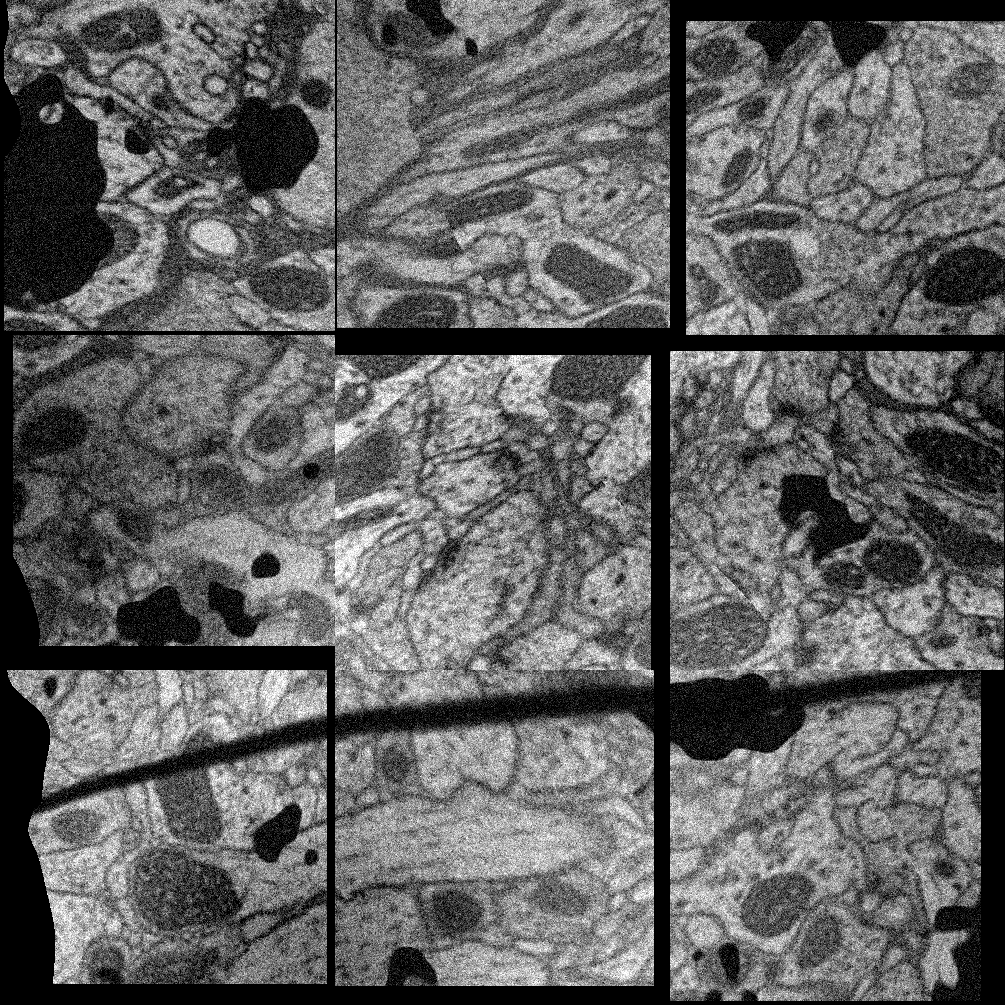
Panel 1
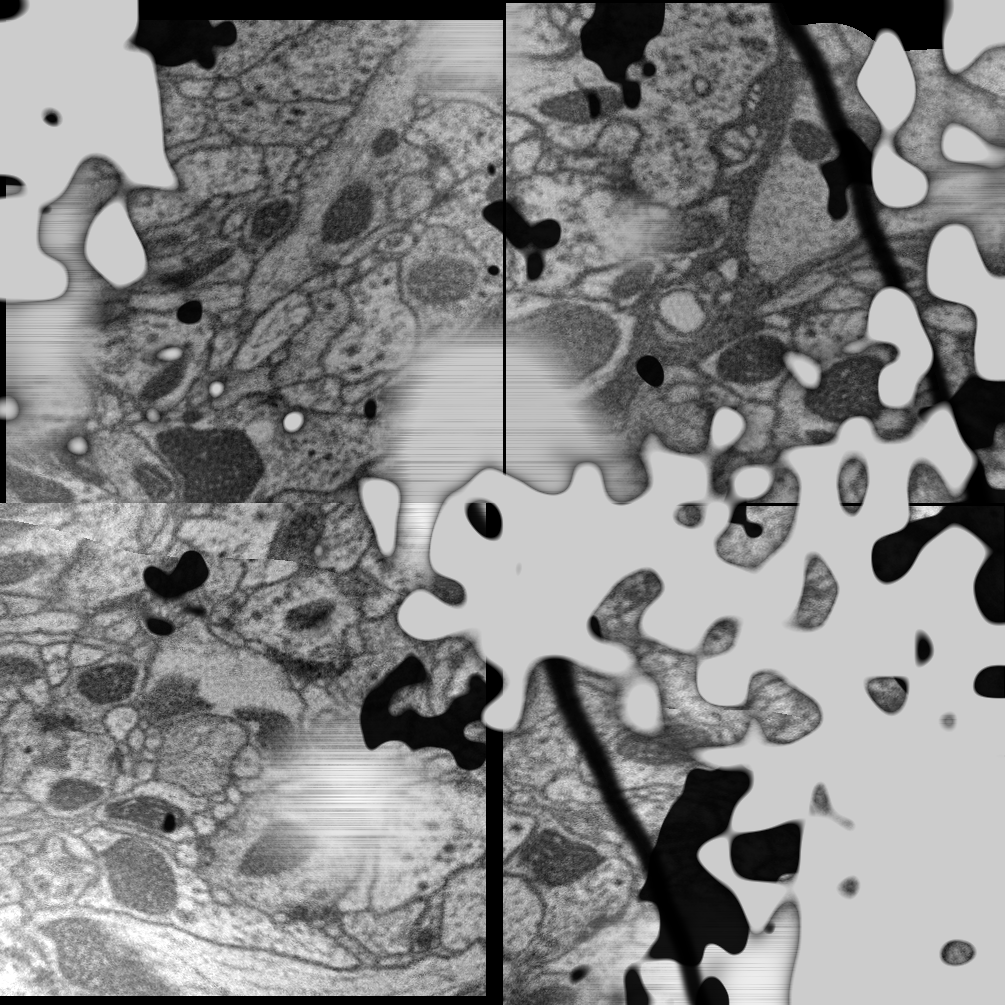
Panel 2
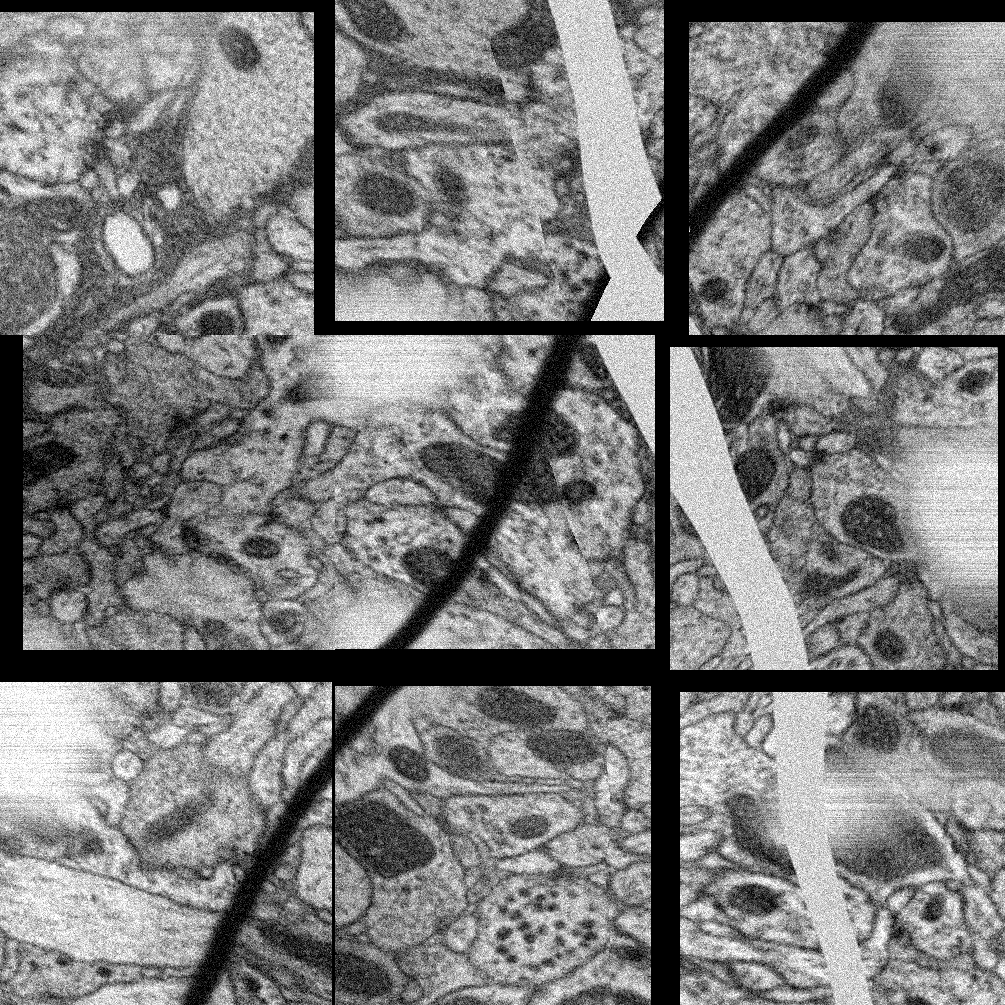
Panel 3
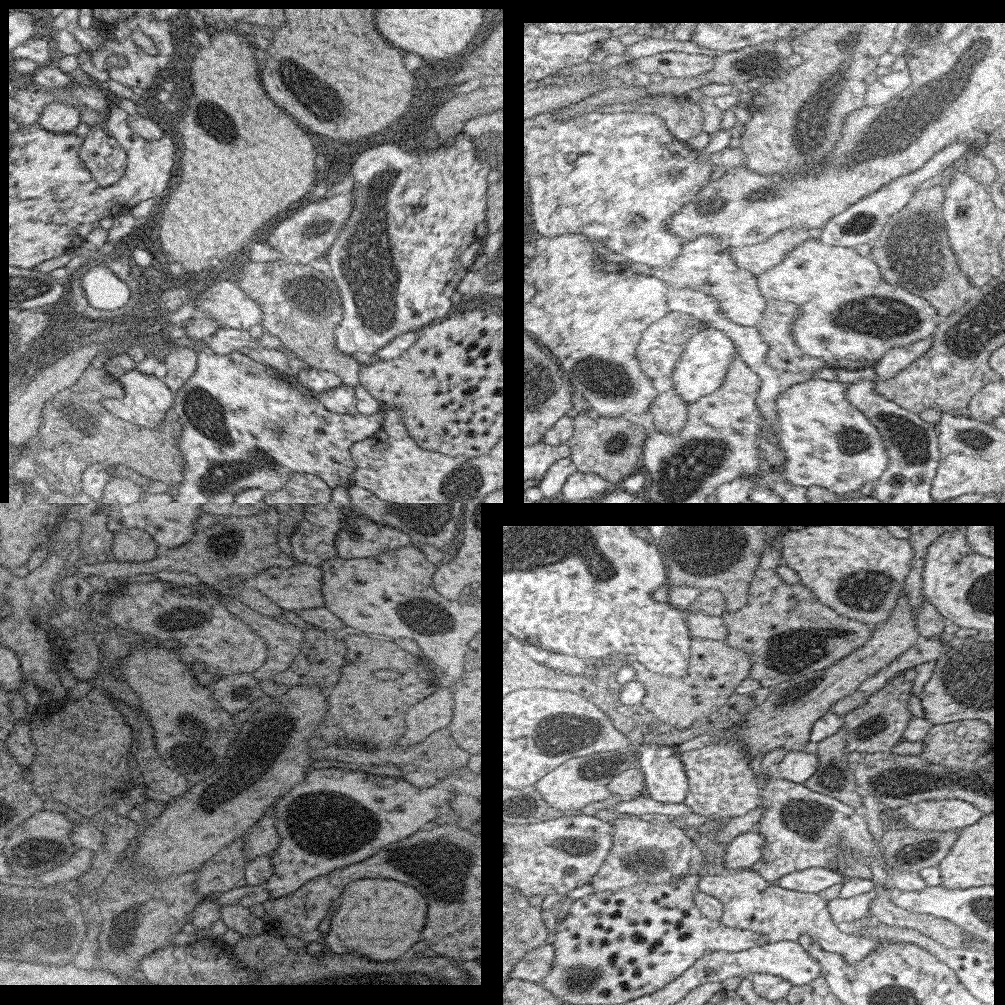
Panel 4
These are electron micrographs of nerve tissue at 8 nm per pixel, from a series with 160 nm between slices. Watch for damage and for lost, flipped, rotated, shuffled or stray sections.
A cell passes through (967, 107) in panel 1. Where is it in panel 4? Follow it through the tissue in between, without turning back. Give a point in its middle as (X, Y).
(915, 253)

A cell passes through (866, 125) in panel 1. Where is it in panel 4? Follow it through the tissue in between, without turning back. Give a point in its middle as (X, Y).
(784, 358)

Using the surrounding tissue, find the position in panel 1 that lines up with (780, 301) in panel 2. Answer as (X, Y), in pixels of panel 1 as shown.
(314, 238)

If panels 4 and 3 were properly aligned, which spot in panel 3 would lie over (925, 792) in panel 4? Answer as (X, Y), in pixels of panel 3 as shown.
(975, 775)

